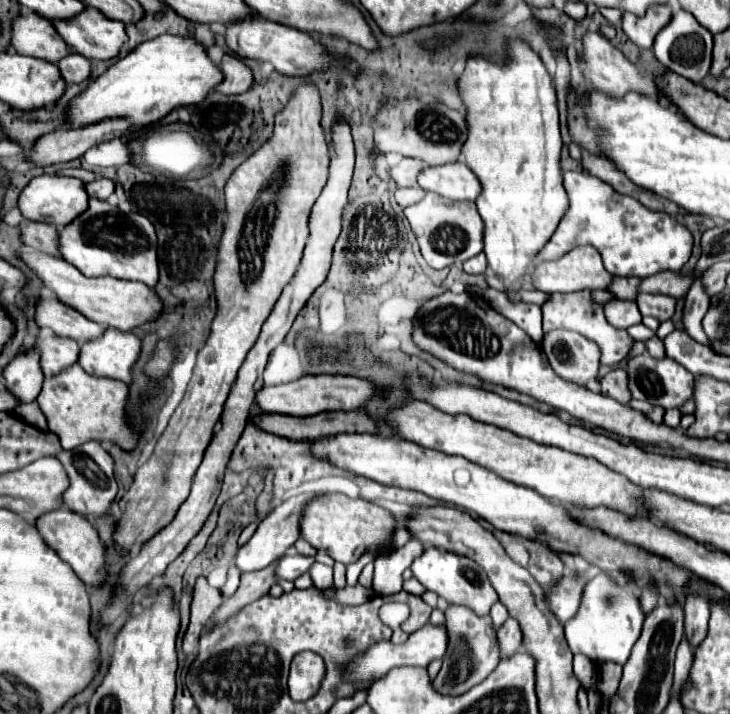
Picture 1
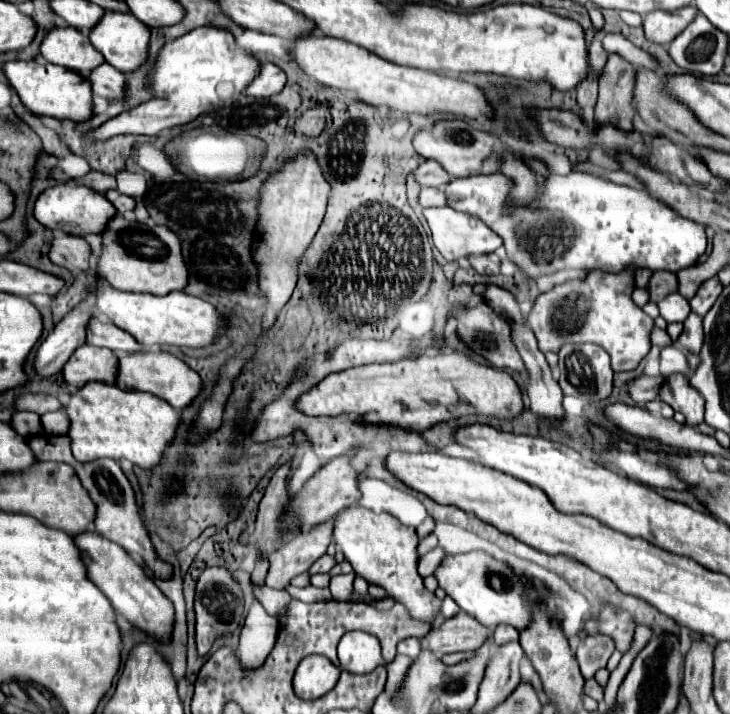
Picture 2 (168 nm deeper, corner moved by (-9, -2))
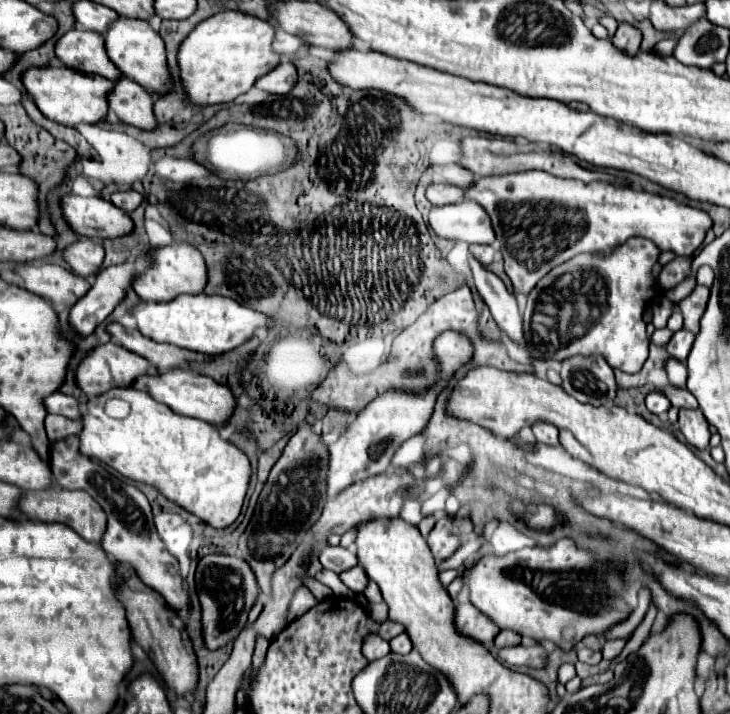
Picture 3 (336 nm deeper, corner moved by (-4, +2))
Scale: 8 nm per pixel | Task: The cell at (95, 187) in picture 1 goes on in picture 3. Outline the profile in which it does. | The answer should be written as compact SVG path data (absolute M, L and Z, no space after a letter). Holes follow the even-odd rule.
M127 191L127 193L115 193L111 195L111 203L117 205L119 209L123 209L125 213L133 213L143 201L143 195L137 191Z

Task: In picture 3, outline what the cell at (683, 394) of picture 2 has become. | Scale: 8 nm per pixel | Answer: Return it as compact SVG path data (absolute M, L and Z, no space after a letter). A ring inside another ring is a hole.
M681 409L679 411L679 429L685 435L687 443L703 451L709 447L709 423L699 409Z

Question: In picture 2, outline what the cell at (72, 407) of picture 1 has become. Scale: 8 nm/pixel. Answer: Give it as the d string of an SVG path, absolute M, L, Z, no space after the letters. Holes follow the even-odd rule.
M100 381L86 383L76 393L72 393L70 401L64 405L64 411L70 417L68 437L72 439L72 455L78 461L92 461L98 457L110 457L118 461L126 457L128 461L132 461L134 465L140 465L142 469L150 469L160 461L164 447L170 445L170 441L174 439L176 427L180 423L180 411L168 405L164 399L154 397L150 393L140 393L140 391L122 391L116 385L100 383Z

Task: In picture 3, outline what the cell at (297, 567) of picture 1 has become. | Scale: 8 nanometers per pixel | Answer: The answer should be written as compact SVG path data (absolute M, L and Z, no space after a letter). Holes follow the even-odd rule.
M327 547L327 549L323 549L321 555L319 555L319 561L323 563L325 569L331 569L335 573L343 573L343 571L347 571L347 569L351 569L359 563L355 553L351 553L345 547Z

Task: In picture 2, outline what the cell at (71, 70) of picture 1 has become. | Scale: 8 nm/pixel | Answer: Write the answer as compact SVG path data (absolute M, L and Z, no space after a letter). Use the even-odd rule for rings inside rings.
M102 63L98 65L90 75L88 75L88 81L92 83L92 91L96 95L102 95L102 97L120 97L122 91L124 91L124 85L126 85L126 79L124 75L114 69L112 65L108 63Z

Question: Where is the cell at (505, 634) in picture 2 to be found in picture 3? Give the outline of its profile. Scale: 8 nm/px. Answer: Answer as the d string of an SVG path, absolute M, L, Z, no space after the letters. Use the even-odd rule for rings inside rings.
M503 629L499 631L499 635L495 637L495 647L501 649L501 647L509 647L509 645L519 645L521 643L521 635L511 631L511 629Z

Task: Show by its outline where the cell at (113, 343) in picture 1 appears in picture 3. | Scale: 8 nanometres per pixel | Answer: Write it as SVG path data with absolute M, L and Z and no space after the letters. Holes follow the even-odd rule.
M169 369L159 375L143 375L133 383L133 389L155 395L155 401L165 403L175 413L207 421L207 423L215 425L217 429L225 427L225 423L231 419L231 413L235 411L235 403L237 403L233 397L233 391L227 385L217 383L207 375L199 375L199 373L195 375L191 369Z

